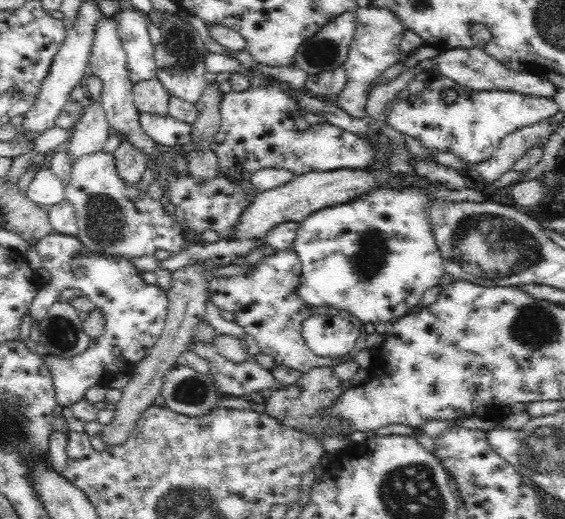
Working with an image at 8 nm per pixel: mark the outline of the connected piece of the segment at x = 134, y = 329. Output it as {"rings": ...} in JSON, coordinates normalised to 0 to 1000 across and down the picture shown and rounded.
{"rings":[[[90,449],[58,472],[78,516],[92,530],[88,545],[67,559],[53,590],[58,620],[83,605],[112,555],[145,559],[145,568],[158,572],[186,607],[182,644],[163,655],[150,678],[119,692],[76,688],[92,723],[101,776],[119,784],[147,771],[149,761],[161,748],[179,742],[179,732],[189,724],[234,723],[237,703],[262,686],[287,647],[297,578],[281,553],[250,541],[250,528],[228,501],[154,489],[135,457]]]}

